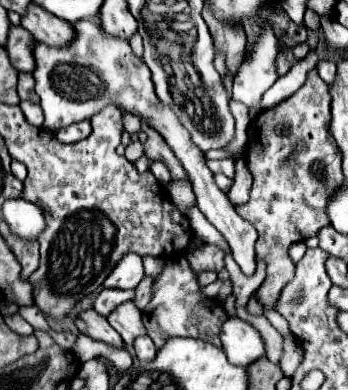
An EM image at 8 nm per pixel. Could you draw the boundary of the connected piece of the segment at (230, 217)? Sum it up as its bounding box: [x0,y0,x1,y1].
[34,21,258,276]

